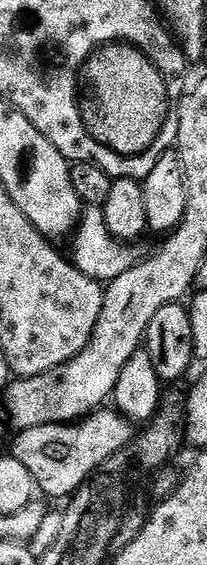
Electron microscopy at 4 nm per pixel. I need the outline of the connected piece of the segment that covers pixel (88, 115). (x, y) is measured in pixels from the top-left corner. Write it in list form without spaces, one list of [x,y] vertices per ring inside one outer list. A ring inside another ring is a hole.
[[[110,43],[94,49],[79,70],[81,118],[89,135],[121,157],[147,151],[171,113],[169,89],[161,77],[162,70],[134,45]]]

